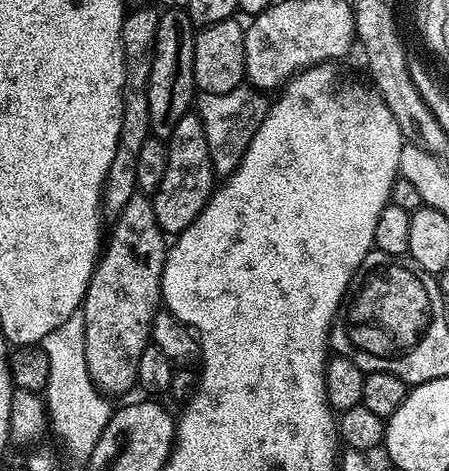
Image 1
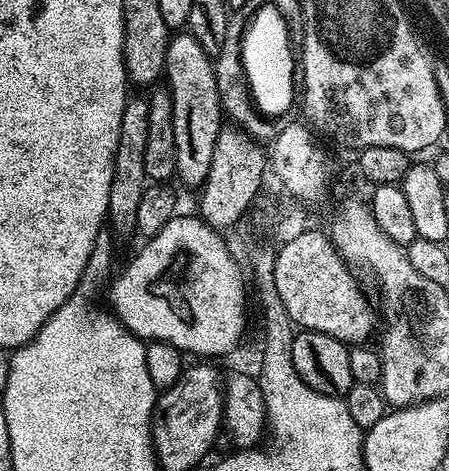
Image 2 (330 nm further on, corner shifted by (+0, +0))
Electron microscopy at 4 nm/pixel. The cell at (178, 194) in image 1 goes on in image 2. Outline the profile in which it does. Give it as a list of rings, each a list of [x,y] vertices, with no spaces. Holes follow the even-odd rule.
[[[184,30],[169,39],[164,70],[168,80],[167,91],[172,93],[176,176],[188,184],[200,186],[210,174],[214,146],[222,130],[222,111],[218,86],[215,84],[213,57],[192,37],[191,32]]]

